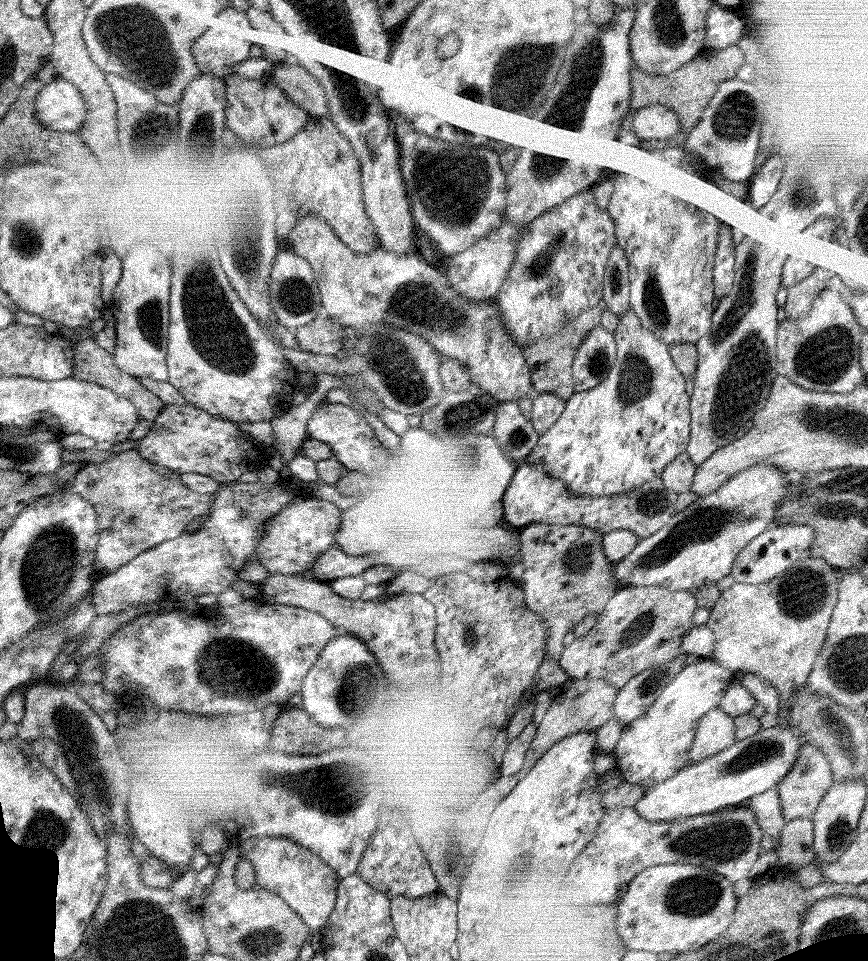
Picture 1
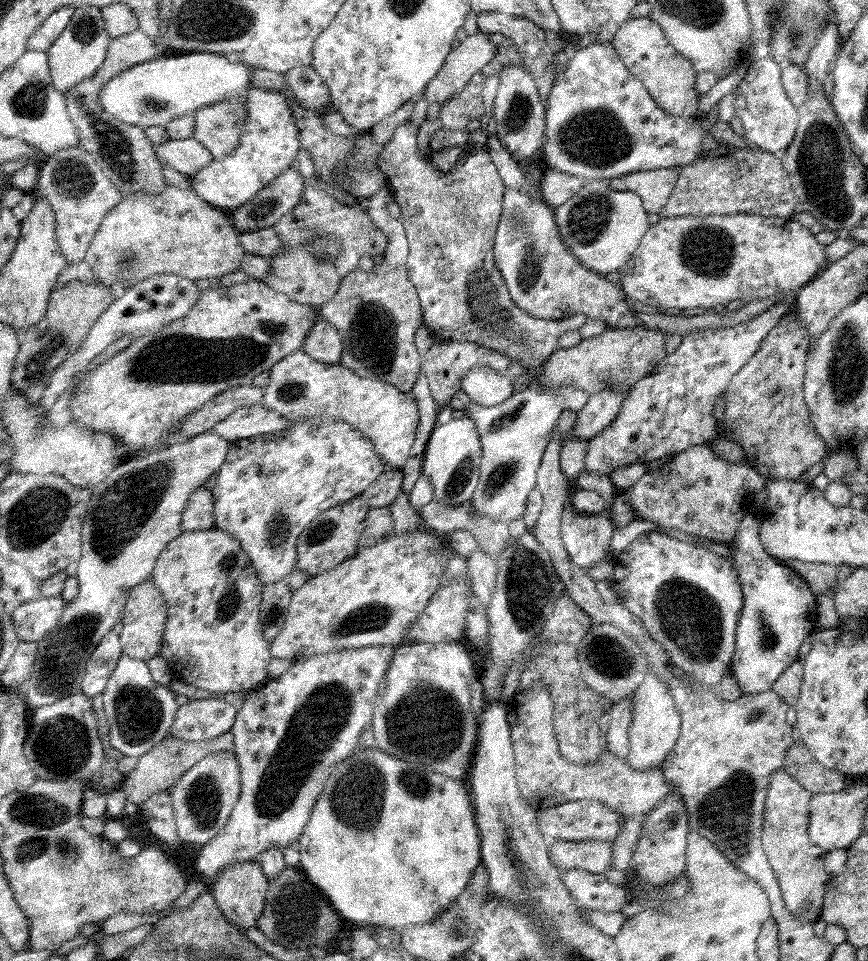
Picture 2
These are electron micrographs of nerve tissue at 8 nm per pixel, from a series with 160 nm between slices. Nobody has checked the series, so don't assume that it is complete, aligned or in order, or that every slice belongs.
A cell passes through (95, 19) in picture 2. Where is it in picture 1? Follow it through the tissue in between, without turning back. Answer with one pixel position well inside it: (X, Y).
(834, 822)

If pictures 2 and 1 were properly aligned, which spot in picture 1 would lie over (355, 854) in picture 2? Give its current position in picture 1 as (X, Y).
(513, 6)

